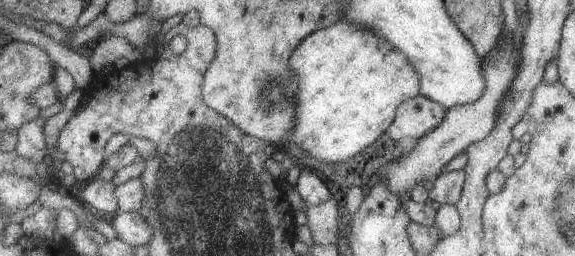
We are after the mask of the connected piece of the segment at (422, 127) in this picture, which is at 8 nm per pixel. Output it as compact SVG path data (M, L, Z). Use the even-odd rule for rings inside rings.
M413 96L395 108L393 120L384 131L391 140L421 139L442 122L445 109L423 96Z

